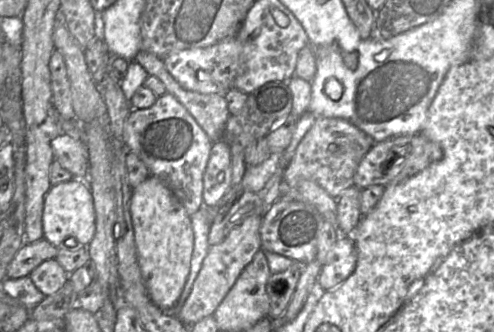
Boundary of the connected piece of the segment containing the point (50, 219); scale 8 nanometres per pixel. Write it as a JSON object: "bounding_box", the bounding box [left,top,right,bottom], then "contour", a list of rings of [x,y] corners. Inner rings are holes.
{"bounding_box":[42,179,95,250],"contour":[[[72,179],[51,186],[44,199],[42,227],[43,238],[58,249],[74,250],[91,242],[95,234],[95,209],[85,181]]]}

